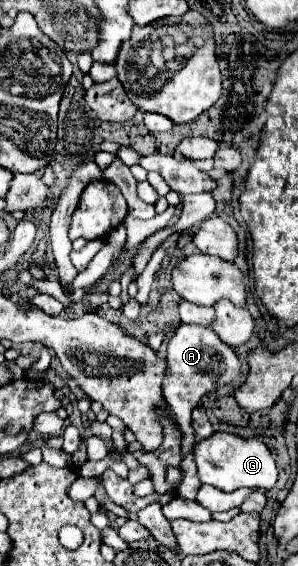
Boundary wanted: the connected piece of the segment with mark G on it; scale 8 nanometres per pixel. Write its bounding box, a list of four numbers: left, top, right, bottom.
[193,432,279,492]

